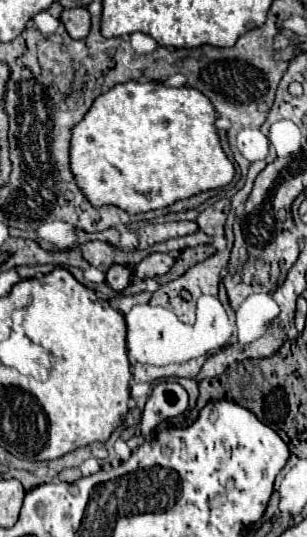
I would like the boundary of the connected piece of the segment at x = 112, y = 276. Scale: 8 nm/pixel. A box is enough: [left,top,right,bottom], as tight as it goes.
[107,266,131,292]

